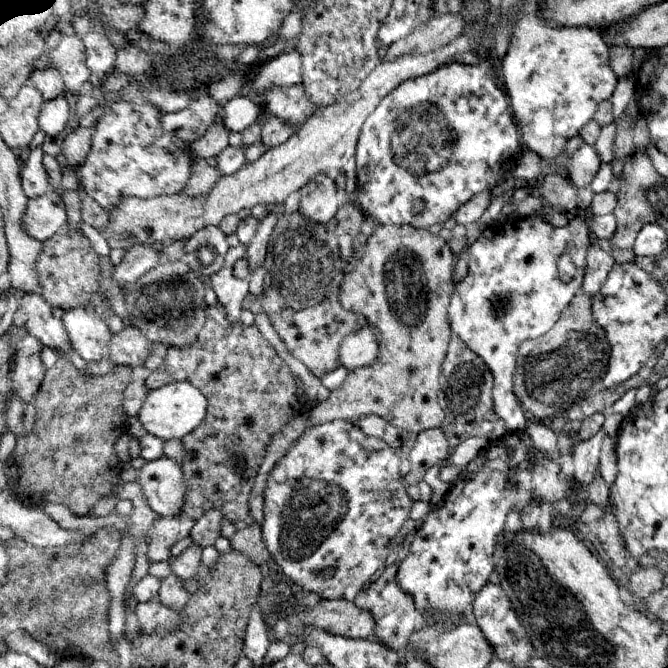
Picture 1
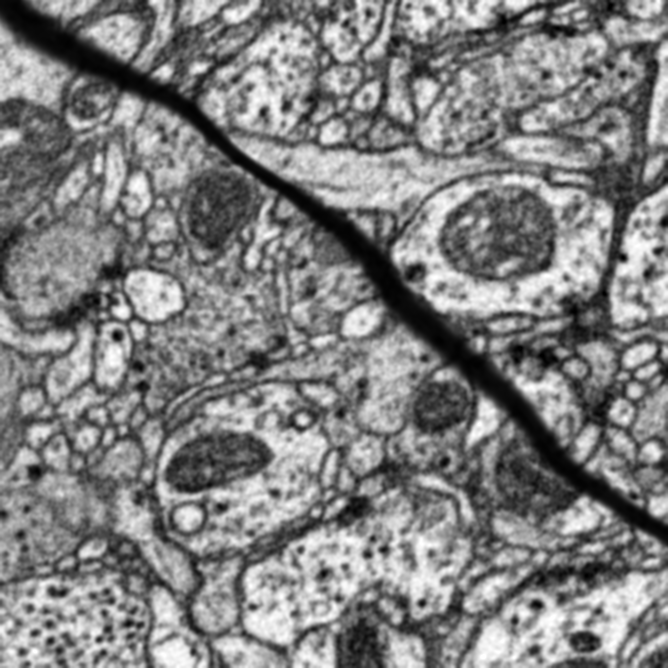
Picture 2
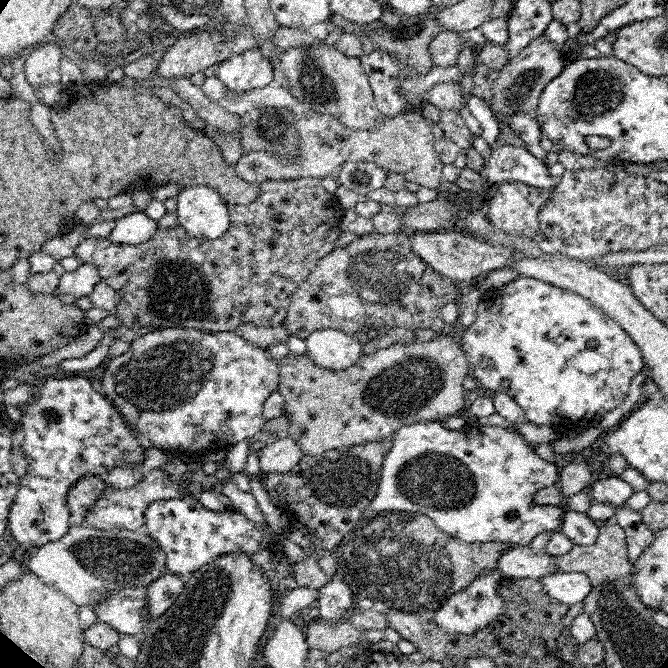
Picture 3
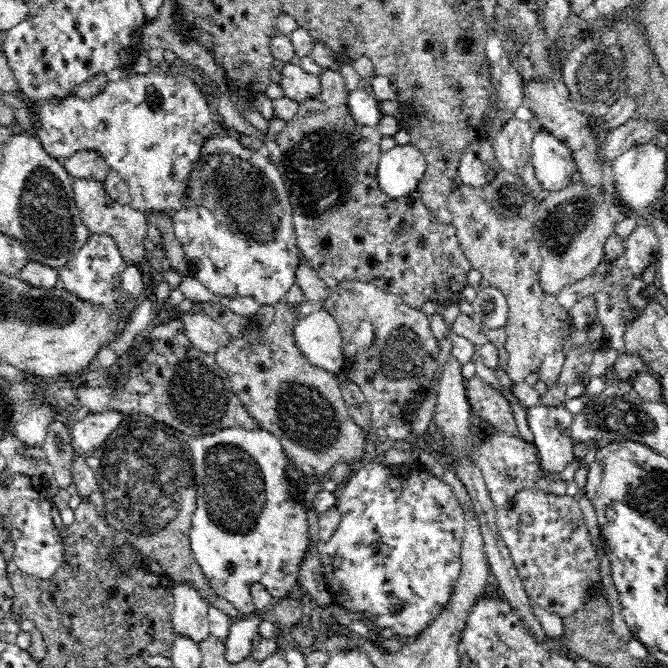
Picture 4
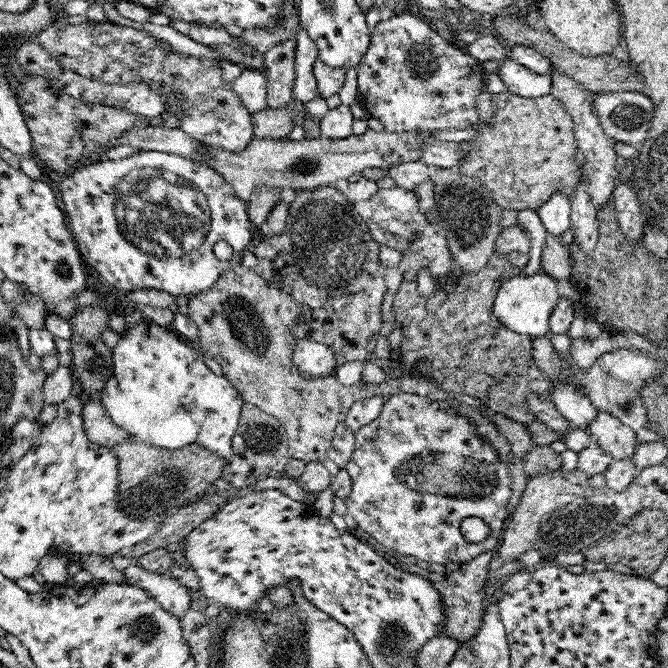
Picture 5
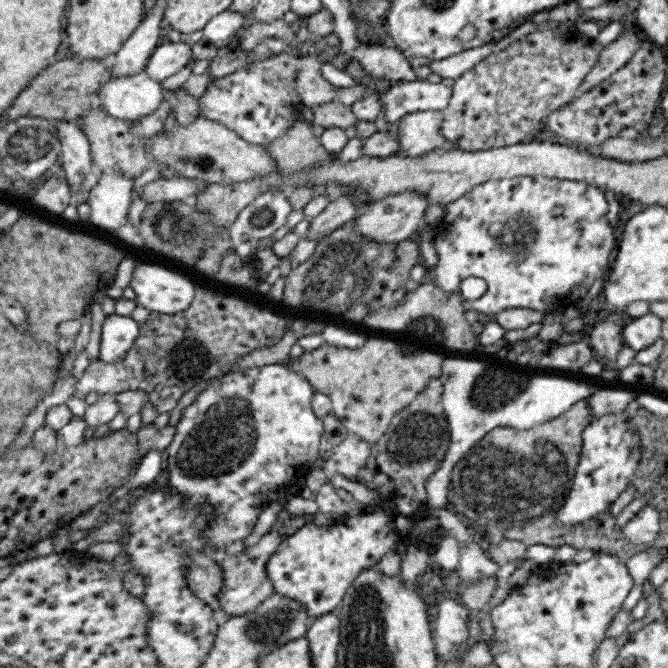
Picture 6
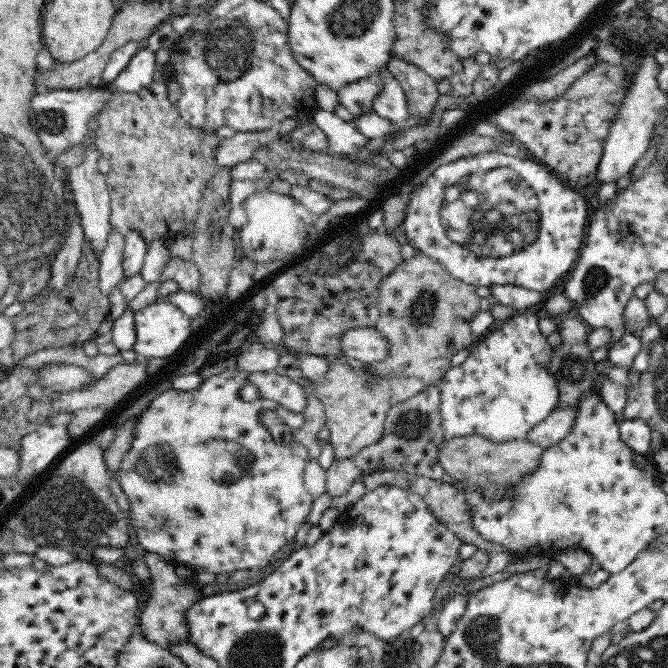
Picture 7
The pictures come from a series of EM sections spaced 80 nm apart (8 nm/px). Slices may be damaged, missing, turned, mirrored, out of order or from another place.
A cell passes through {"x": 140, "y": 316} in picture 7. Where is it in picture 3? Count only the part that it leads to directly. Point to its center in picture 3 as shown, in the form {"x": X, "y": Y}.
{"x": 201, "y": 214}

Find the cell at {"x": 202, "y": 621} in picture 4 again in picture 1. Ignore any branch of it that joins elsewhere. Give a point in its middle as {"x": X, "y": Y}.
{"x": 599, "y": 262}

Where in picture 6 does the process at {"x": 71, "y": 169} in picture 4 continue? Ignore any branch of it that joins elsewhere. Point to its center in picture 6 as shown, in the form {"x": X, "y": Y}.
{"x": 206, "y": 578}

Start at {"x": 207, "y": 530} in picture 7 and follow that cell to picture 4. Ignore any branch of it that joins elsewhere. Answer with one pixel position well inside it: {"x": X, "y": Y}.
{"x": 235, "y": 225}

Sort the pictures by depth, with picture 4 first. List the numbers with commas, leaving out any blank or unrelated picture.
4, 3, 6, 1, 2, 5, 7

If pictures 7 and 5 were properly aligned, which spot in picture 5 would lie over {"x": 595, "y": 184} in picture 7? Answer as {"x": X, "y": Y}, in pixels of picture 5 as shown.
{"x": 51, "y": 176}

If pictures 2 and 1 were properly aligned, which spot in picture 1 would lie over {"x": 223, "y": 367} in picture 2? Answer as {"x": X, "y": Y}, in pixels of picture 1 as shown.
{"x": 269, "y": 436}

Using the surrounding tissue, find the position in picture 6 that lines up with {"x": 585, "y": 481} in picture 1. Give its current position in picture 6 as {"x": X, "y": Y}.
{"x": 464, "y": 592}

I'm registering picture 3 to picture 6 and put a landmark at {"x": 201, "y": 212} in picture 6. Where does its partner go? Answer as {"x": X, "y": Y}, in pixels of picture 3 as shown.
{"x": 309, "y": 139}

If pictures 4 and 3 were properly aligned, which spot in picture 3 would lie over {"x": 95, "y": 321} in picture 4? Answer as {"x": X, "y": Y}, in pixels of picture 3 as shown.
{"x": 235, "y": 552}

